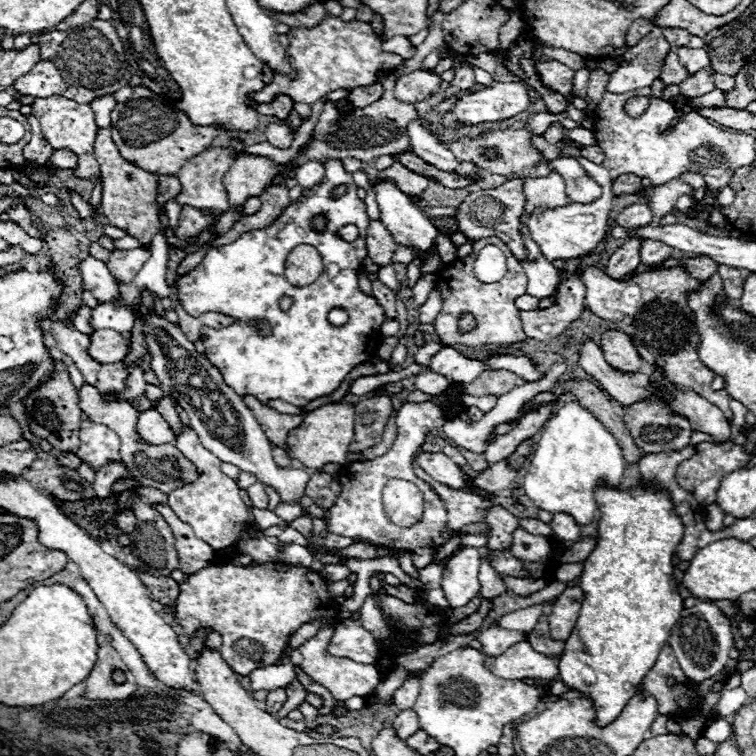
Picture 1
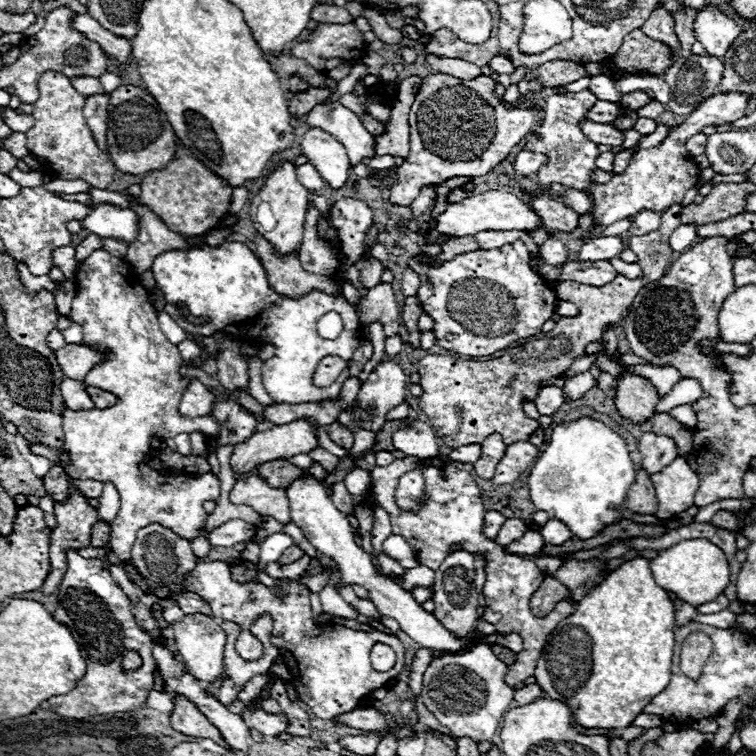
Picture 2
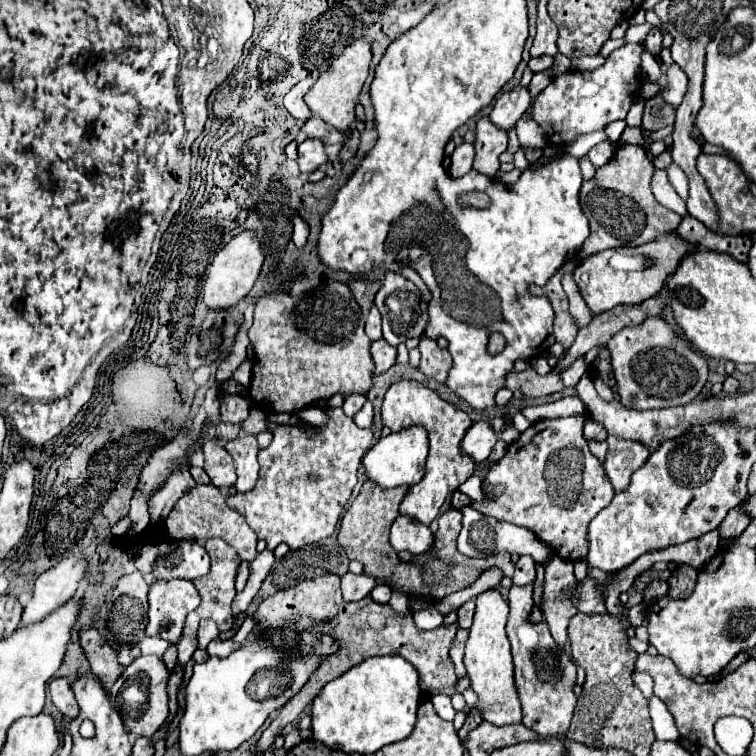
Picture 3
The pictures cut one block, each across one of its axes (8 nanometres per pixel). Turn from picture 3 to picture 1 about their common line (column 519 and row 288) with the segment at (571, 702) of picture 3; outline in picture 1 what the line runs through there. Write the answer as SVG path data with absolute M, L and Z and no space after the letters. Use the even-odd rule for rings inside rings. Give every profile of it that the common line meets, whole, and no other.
M682 266L670 270L658 270L658 272L642 272L626 280L626 286L620 280L608 278L598 268L586 268L582 274L582 282L586 286L586 308L590 312L594 312L604 320L614 322L618 330L626 332L634 342L636 350L640 352L640 356L648 364L656 364L664 368L664 376L670 382L700 394L708 402L716 404L732 420L732 412L728 406L730 402L728 392L726 390L714 392L710 388L710 382L714 380L714 372L706 368L698 358L700 336L696 334L694 314L686 306L688 294L694 288L698 288L702 282L686 274Z

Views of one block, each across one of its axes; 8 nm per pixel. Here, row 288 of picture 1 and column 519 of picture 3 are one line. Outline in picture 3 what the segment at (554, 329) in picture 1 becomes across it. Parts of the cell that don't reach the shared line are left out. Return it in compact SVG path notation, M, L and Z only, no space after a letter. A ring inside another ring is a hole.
M522 556L516 562L516 570L514 570L512 582L516 586L526 586L526 584L532 584L534 580L536 580L536 562L530 556Z

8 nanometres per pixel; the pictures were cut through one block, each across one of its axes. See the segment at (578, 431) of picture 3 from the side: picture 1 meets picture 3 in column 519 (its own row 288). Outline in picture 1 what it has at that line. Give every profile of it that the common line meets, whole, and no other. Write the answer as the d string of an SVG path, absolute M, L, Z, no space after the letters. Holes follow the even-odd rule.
M496 236L492 238L482 238L478 242L474 242L474 250L470 256L466 258L458 258L454 260L452 264L444 264L440 268L440 272L436 274L436 286L438 290L442 292L442 312L440 316L436 318L434 322L434 328L436 328L436 334L440 336L442 344L444 346L456 346L456 344L466 344L466 346L486 346L486 344L514 344L514 342L522 342L526 338L524 330L522 330L522 322L520 322L520 310L516 308L514 300L522 294L526 294L526 282L528 278L524 276L524 270L520 266L520 262L516 260L516 256L510 252L510 248ZM488 244L494 244L498 246L506 260L508 260L508 272L502 280L494 282L494 284L486 284L486 282L480 282L474 274L474 260L478 256L478 252L488 246ZM466 308L472 308L472 316L476 320L476 328L472 332L460 332L458 330L458 320L460 320L460 314L466 310Z

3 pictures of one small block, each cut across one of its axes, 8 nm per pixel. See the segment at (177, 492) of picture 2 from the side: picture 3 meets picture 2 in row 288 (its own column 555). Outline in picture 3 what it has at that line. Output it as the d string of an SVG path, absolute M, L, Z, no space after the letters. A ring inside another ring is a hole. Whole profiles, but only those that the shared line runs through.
M624 44L622 48L610 52L606 62L592 72L570 70L552 78L552 82L532 102L532 118L540 124L550 144L568 146L580 134L604 130L610 122L624 120L644 80L640 70L642 52L642 44ZM548 124L552 128L552 136L548 136Z

